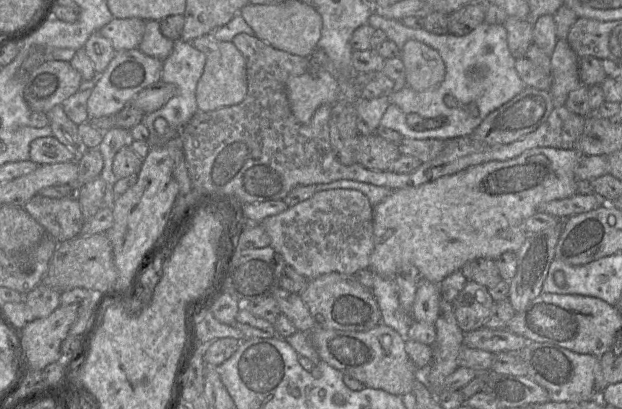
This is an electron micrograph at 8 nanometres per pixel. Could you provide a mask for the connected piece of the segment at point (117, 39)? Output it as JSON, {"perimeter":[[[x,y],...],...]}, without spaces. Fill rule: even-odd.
{"perimeter":[[[114,18],[100,29],[100,34],[111,41],[116,52],[127,51],[139,47],[145,23],[140,18]]]}

